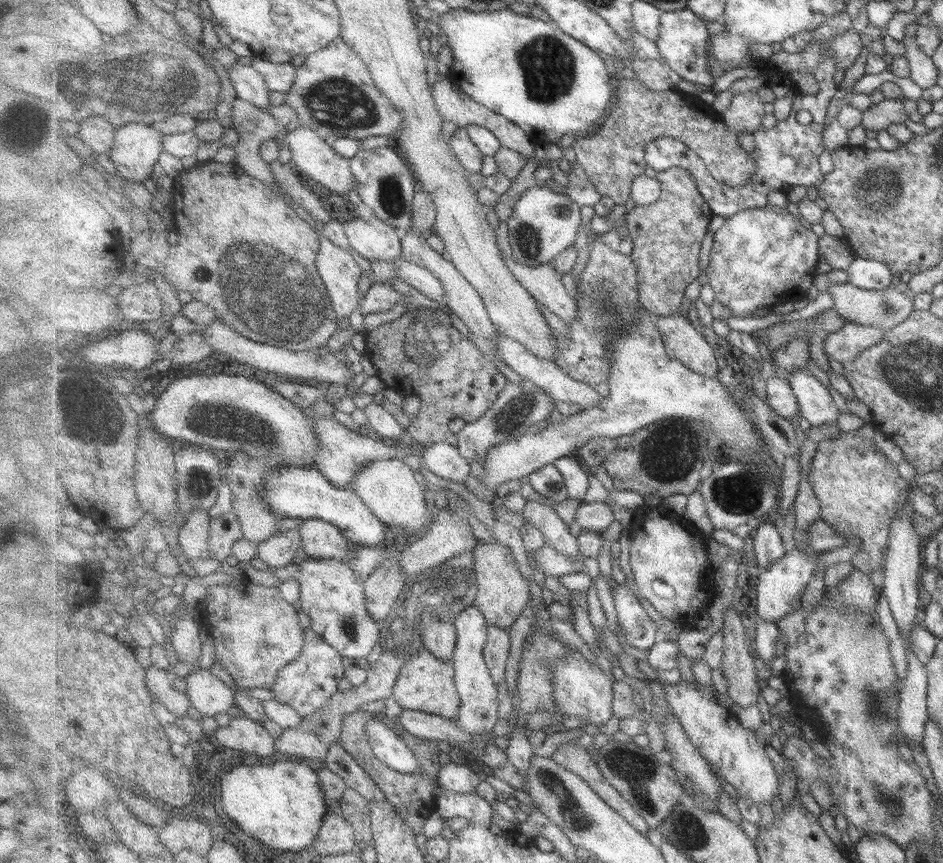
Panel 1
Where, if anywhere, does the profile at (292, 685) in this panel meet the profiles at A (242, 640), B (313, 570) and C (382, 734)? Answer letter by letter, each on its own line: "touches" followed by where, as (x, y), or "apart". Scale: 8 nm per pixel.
A: touches (292, 660)
B: touches (326, 642)
C: apart

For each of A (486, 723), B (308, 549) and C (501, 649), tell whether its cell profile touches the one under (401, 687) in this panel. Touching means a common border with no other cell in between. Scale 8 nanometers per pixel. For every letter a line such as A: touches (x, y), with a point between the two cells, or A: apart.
A: touches (457, 689)
B: apart
C: apart

